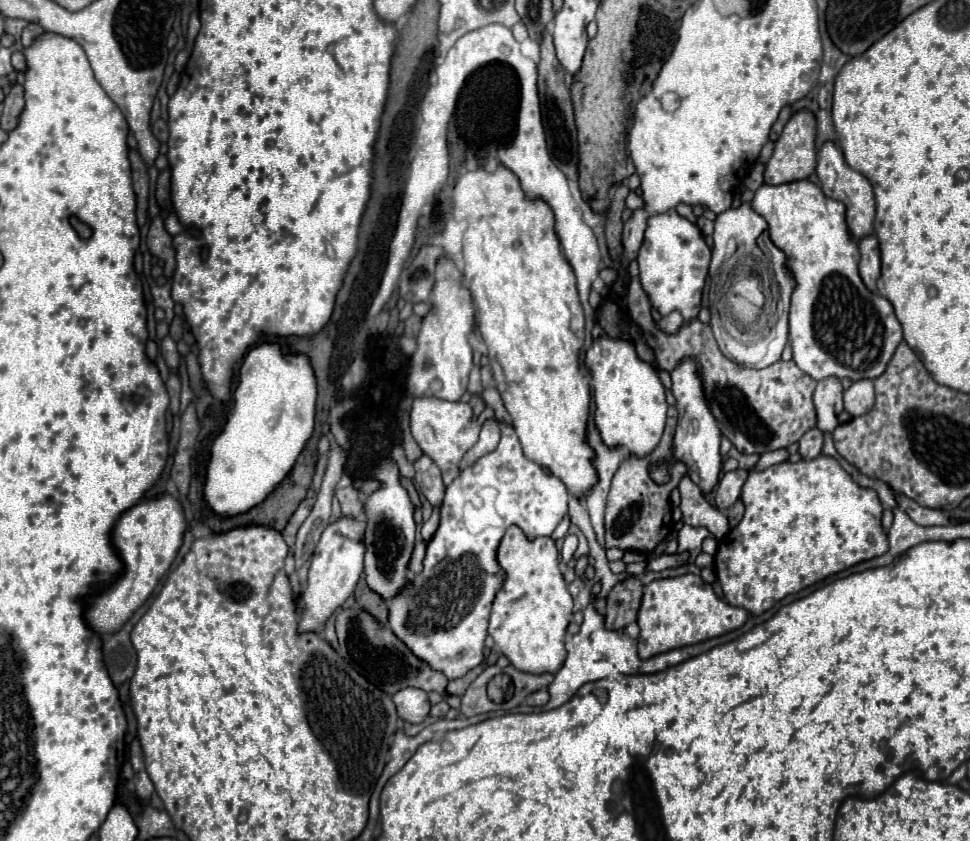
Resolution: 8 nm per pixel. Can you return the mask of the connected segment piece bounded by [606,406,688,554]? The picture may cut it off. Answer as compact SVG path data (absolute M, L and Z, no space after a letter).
M668 408L668 422L664 428L664 436L660 444L644 458L638 456L628 456L622 460L620 468L614 474L612 488L608 494L608 504L606 504L606 548L622 548L622 550L638 550L638 552L652 552L662 538L672 530L672 510L670 510L670 492L678 486L678 482L688 474L688 468L680 462L672 462L670 466L670 476L672 480L668 484L656 484L652 482L648 468L660 460L670 458L672 452L672 436L676 428L676 408Z

